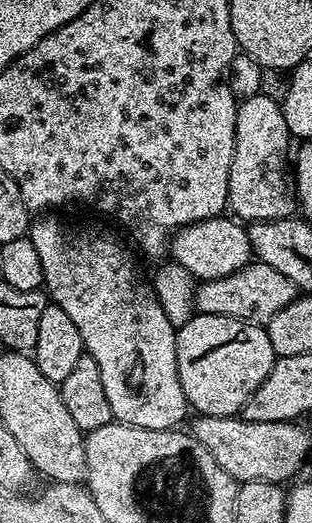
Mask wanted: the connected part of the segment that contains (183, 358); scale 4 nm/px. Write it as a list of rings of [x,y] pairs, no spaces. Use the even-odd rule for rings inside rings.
[[[194,313],[190,320],[175,332],[175,351],[177,352],[177,376],[181,380],[181,388],[187,397],[187,405],[196,415],[230,418],[238,415],[253,392],[269,376],[276,356],[273,344],[269,344],[266,329],[255,326],[240,318],[217,316],[216,314]]]

